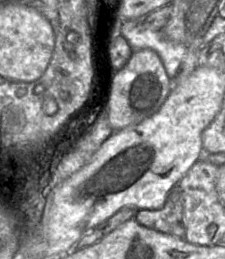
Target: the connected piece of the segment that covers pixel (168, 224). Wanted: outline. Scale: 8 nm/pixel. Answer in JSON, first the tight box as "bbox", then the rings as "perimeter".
{"bbox":[134,185,184,238],"perimeter":[[[175,185],[169,191],[162,208],[157,210],[136,210],[134,218],[144,227],[184,238],[183,196],[179,185]]]}

